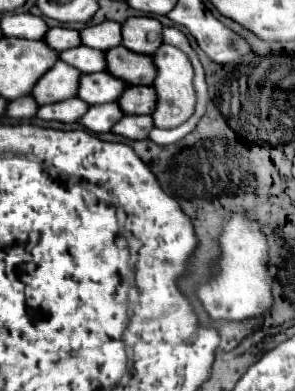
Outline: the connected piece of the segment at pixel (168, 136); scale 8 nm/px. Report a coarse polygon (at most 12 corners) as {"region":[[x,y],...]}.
{"region":[[153,128],[149,140],[159,146],[175,144],[183,138],[183,130]]}

